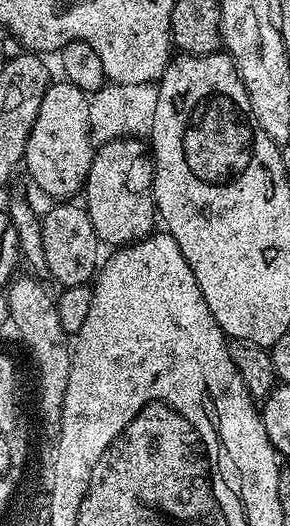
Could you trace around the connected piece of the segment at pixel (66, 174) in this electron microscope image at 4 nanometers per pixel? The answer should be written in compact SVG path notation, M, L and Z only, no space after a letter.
M66 80L50 83L40 102L39 114L36 115L35 125L31 128L27 142L24 145L23 166L33 178L32 183L45 191L53 200L65 200L82 191L84 182L89 176L95 151L91 141L91 124L89 120L88 95Z

